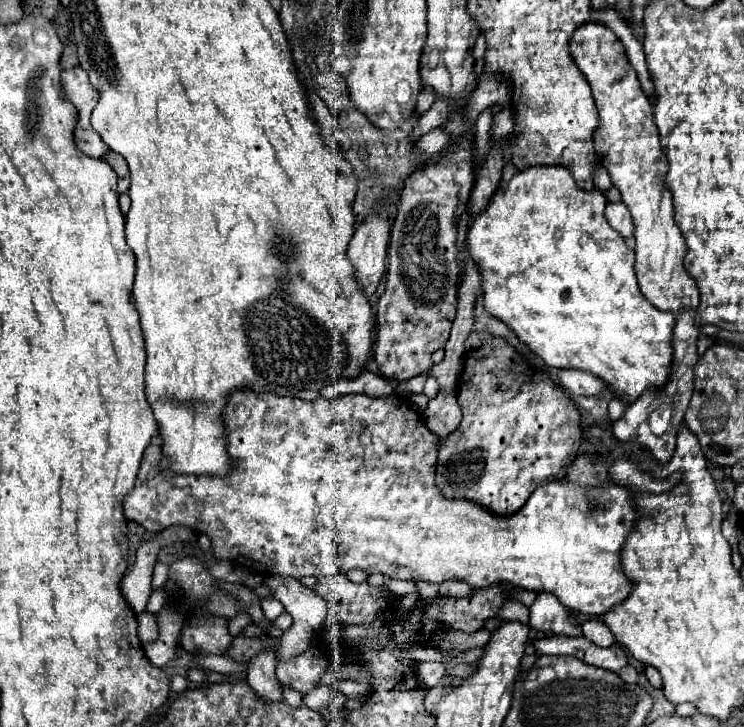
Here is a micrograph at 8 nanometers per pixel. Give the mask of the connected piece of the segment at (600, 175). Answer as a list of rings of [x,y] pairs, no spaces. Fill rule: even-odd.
[[[598,167],[598,169],[596,169],[596,173],[594,173],[594,183],[596,183],[596,187],[598,187],[602,193],[606,193],[606,191],[612,187],[612,181],[610,181],[610,177],[608,177],[608,173],[606,173],[604,167]]]

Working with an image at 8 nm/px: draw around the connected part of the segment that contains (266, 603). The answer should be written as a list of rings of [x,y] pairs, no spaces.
[[[262,599],[262,609],[270,623],[274,623],[286,611],[278,599]]]

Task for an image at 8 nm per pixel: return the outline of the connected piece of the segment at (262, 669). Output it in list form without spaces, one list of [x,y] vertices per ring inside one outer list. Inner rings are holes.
[[[264,653],[264,655],[254,657],[248,667],[246,681],[264,703],[284,701],[282,685],[278,683],[278,679],[274,675],[274,665],[276,665],[274,659],[276,659],[274,653]]]

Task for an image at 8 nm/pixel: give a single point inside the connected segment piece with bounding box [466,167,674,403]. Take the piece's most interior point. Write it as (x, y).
(553, 270)

